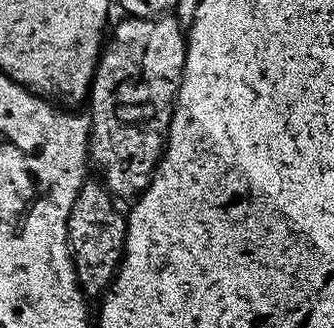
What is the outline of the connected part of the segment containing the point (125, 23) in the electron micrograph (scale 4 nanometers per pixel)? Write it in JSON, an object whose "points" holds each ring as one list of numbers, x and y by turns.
{"points":[[174,16,158,18,121,17,121,22,111,27,110,37,101,49,100,62,92,78,90,91,90,162,100,169,107,191,113,199,139,198,147,188,160,162,160,155,168,141,168,125,172,119,172,109,176,107,176,94,180,90,180,77,184,71,186,56,185,27]]}

